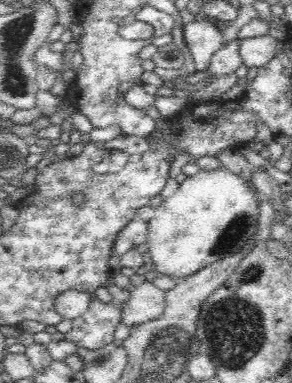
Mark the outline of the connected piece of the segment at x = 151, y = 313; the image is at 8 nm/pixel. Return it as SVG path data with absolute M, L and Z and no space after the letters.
M143 282L122 308L121 322L133 328L159 318L166 305L166 293L151 282Z

